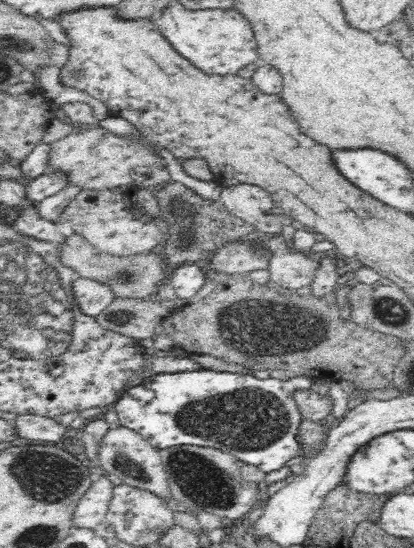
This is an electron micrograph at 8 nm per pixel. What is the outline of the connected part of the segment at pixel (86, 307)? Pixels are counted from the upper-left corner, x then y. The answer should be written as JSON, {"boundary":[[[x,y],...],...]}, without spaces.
{"boundary":[[[81,277],[73,281],[73,294],[82,313],[93,317],[99,315],[116,298],[111,286]]]}

